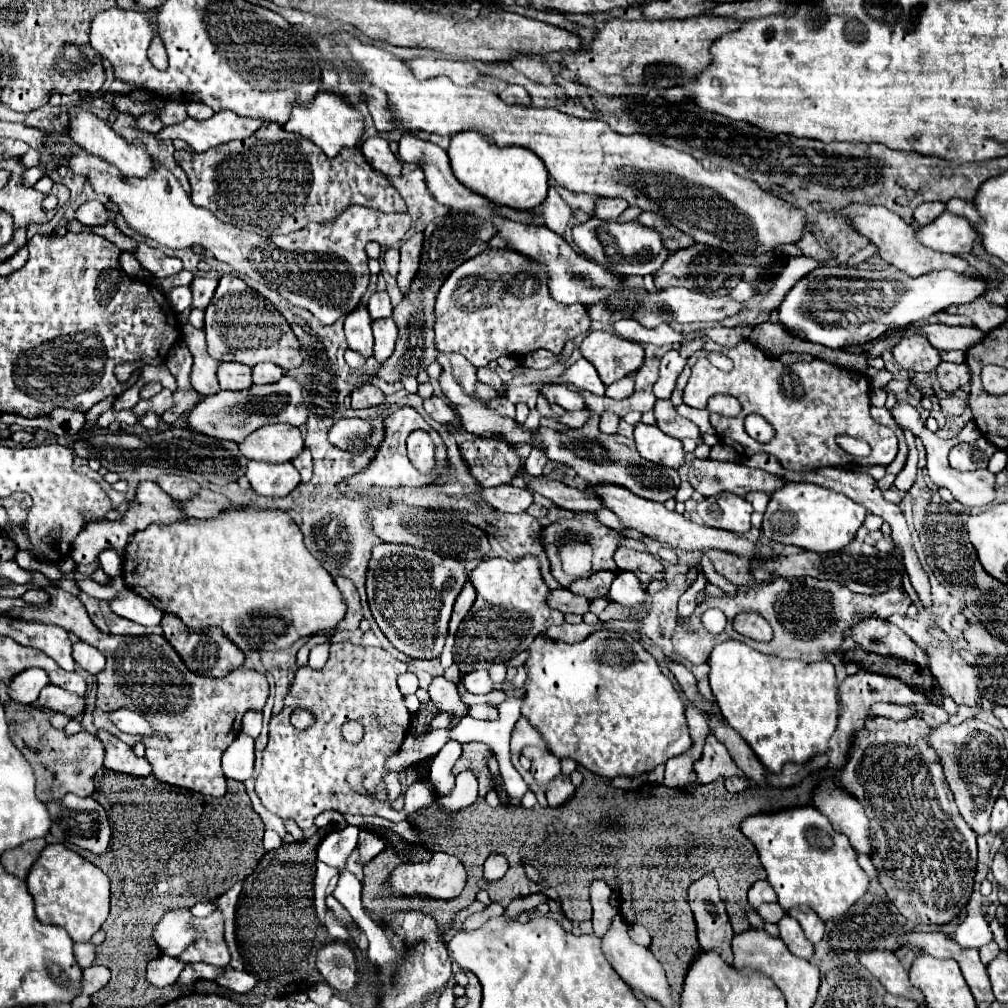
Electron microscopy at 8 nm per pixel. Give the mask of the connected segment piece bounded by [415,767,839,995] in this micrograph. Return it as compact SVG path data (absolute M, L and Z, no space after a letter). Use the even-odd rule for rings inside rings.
M581 767L581 773L585 777L583 785L575 791L573 799L569 803L561 805L559 809L551 809L551 807L543 809L539 805L535 809L513 807L513 805L511 807L499 805L497 809L493 809L481 797L481 801L473 803L471 807L465 807L457 813L445 813L437 807L437 803L433 803L431 807L421 809L419 823L415 825L415 829L421 833L423 847L427 847L429 851L443 851L443 853L451 853L451 855L459 857L459 861L465 865L467 875L479 875L481 865L485 863L485 859L489 855L501 853L507 857L509 871L499 881L487 883L487 881L483 881L483 877L469 877L467 879L463 893L455 899L457 913L461 909L469 907L481 889L491 893L489 897L493 903L507 907L519 895L531 895L531 893L539 891L541 887L553 887L559 893L559 901L561 901L561 907L563 907L563 913L567 915L567 919L589 921L591 911L593 911L591 901L589 901L591 883L595 879L603 879L611 889L619 889L619 897L621 897L619 911L623 913L623 917L629 925L641 923L653 931L653 945L651 945L653 949L651 951L655 953L655 957L663 965L667 979L671 981L671 989L677 995L681 995L685 975L687 975L691 963L695 961L695 957L701 952L697 940L695 919L693 919L691 909L687 907L687 889L689 889L689 885L687 885L687 841L747 841L747 837L743 837L743 833L741 833L741 821L743 819L757 815L757 813L777 813L777 811L785 811L791 807L813 805L813 791L819 785L819 781L829 781L829 783L839 785L839 781L835 781L835 777L833 777L835 769L825 769L825 771L819 771L815 775L809 775L797 787L755 789L755 785L751 785L743 793L729 793L725 789L725 779L719 777L707 785L699 785L693 791L687 791L687 789L679 791L679 789L671 789L665 785L651 785L649 783L649 801L647 801L647 791L637 789L631 793L631 791L615 789L609 785L609 779L603 779L603 777L587 771L585 767ZM609 819L613 819L617 825L609 825ZM523 857L529 857L533 861L533 865L539 869L539 873L543 877L543 881L539 885L535 885L527 879L523 865L521 865ZM665 915L671 915L671 919L663 921Z

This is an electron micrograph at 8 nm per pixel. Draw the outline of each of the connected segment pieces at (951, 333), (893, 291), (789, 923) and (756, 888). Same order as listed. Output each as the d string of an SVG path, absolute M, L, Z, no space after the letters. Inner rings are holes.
M941 323L919 327L919 335L925 335L927 341L939 351L967 351L971 345L983 339L983 333L979 333L977 327L949 327Z
M817 267L803 279L795 283L795 287L785 295L779 305L779 321L781 325L799 339L819 343L831 349L843 349L849 345L867 345L877 337L895 331L907 329L913 323L921 323L931 315L947 309L955 303L969 303L983 295L989 285L977 277L959 275L955 271L931 271L923 277L907 277L903 271L895 267L887 267L883 271L861 271L855 267Z
M783 915L781 921L777 923L779 927L779 937L783 939L783 943L789 947L789 951L801 959L811 959L813 957L813 945L805 941L803 929L797 925L797 921L789 915Z
M757 881L751 889L749 889L749 903L753 907L759 907L765 901L777 901L777 893L773 891L773 887L769 885L769 881Z

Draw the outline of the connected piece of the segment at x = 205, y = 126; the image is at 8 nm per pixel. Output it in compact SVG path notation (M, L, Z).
M231 111L215 113L211 119L199 121L193 117L187 117L185 121L177 125L167 125L159 133L155 133L157 139L181 139L189 147L193 147L197 153L209 151L211 147L229 143L233 139L245 139L251 133L255 133L263 121L255 119L243 119Z

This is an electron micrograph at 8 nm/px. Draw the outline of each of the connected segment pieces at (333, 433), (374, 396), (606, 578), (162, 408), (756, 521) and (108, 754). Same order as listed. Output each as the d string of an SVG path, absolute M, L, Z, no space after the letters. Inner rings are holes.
M339 419L329 431L329 441L343 449L363 449L369 433L371 425L365 419Z
M365 383L359 389L351 393L351 409L365 409L365 407L375 407L385 401L385 395L379 387Z
M599 571L595 573L593 577L587 577L587 579L579 579L579 581L573 581L567 589L575 595L583 595L587 597L589 601L597 599L597 597L607 597L607 591L609 591L609 585L613 581L615 573L607 573L607 571Z
M163 389L161 393L157 393L151 399L139 399L139 403L131 411L135 413L137 419L141 419L147 411L153 411L153 413L157 413L161 417L171 405L173 405L173 393L169 389Z
M757 491L757 493L747 493L745 499L753 505L753 527L761 527L761 521L763 521L763 513L767 509L767 503L769 503L769 495Z
M99 731L99 739L105 747L105 767L127 773L127 775L137 775L145 777L151 773L151 765L147 763L145 757L137 757L129 745L119 741L115 735L107 731Z

